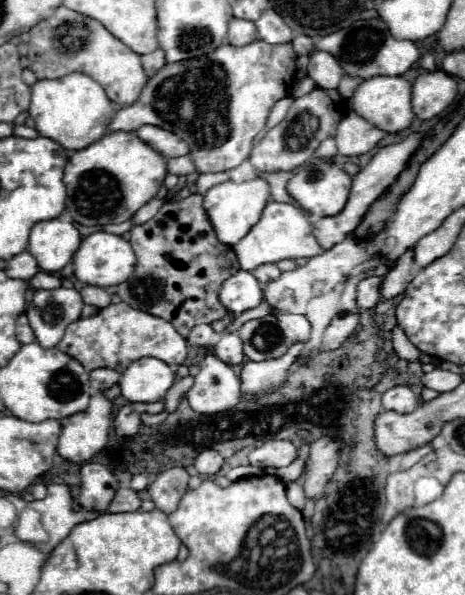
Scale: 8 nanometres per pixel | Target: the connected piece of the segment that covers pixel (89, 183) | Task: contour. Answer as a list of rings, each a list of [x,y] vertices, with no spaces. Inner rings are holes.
[[[111,132],[89,148],[77,150],[67,166],[63,182],[67,186],[67,212],[73,222],[85,226],[119,224],[145,206],[161,188],[167,176],[165,158],[141,142],[133,132]]]

